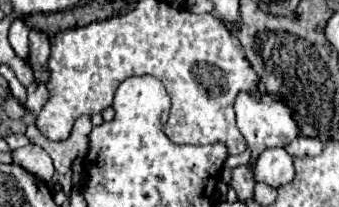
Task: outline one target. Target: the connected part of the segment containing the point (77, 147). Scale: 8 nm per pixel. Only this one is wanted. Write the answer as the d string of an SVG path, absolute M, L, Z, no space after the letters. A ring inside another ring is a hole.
M81 115L77 121L75 121L75 125L73 125L73 131L71 131L71 135L67 137L67 139L61 139L61 141L51 141L51 139L47 139L39 129L37 129L37 125L33 123L33 125L27 125L27 139L33 143L33 145L39 145L39 147L43 147L47 153L49 153L49 157L53 159L53 163L55 163L55 171L59 173L59 175L65 175L65 173L69 173L69 169L71 169L71 161L75 159L75 157L83 157L85 155L85 151L87 151L87 135L89 135L89 131L91 131L91 119L87 117L87 115Z

